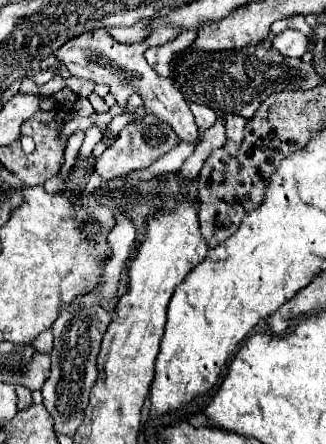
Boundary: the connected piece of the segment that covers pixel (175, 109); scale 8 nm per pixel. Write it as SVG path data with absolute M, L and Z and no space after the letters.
M163 24L156 28L145 42L137 44L117 44L105 30L93 30L87 34L81 34L79 38L73 38L71 42L63 44L55 56L65 62L69 68L71 76L83 78L83 80L93 80L97 84L107 84L111 88L111 94L115 96L117 104L123 104L131 94L139 94L147 106L159 120L167 122L175 134L179 134L181 140L185 142L195 142L197 140L197 124L193 120L193 114L181 94L181 90L173 84L171 78L159 76L143 58L143 52L152 46L163 45L174 40L180 34L179 29L170 24Z

